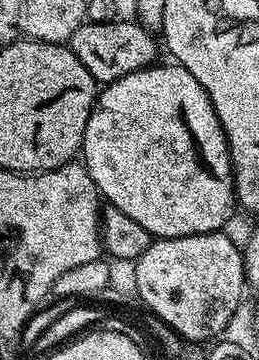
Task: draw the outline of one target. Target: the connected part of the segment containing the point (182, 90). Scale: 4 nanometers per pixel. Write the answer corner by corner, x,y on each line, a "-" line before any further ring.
177,64
162,65
146,66
142,70
132,72
120,80
101,87
98,100
94,103
92,112
88,116
88,128
84,128
80,158
86,171
92,176
99,195
109,205
115,206
120,212
124,212
125,215
136,220
155,239
179,238
180,236
192,236
193,234
213,234
221,231
225,227
222,225
233,216
234,210
236,211
234,169
230,163
230,149
226,143
226,133
222,131
222,125
216,116
212,100
207,96
204,87
198,83
196,76
192,76
192,72
188,72
183,66

